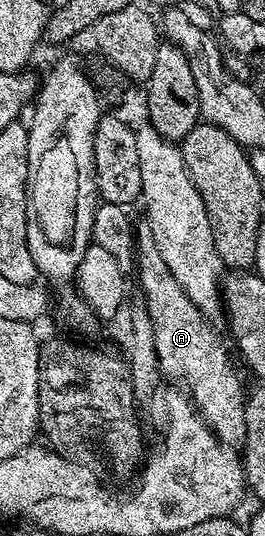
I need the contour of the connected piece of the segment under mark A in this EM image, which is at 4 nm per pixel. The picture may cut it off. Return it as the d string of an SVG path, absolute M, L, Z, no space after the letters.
M146 224L134 231L135 270L139 274L139 286L143 289L142 305L151 317L151 334L155 337L155 357L160 371L180 378L187 385L189 395L198 415L207 427L219 437L224 446L238 447L245 436L245 385L239 379L219 334L212 323L185 296L185 288L173 280L173 272L165 264L157 244L153 244L153 232Z

